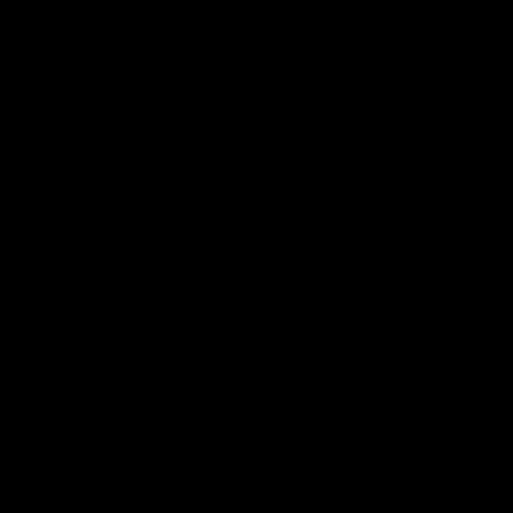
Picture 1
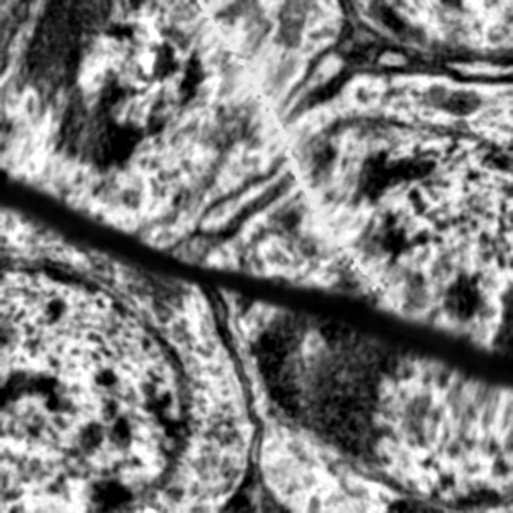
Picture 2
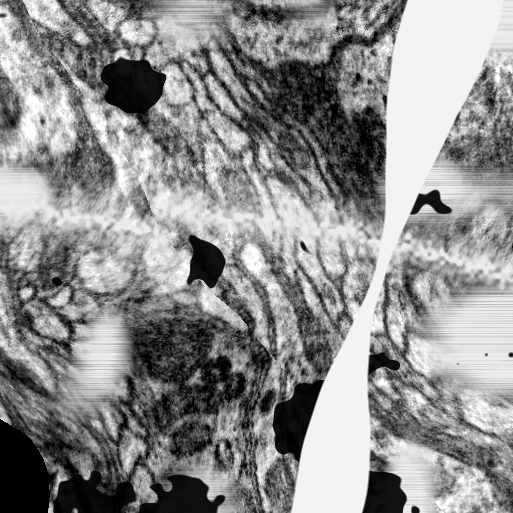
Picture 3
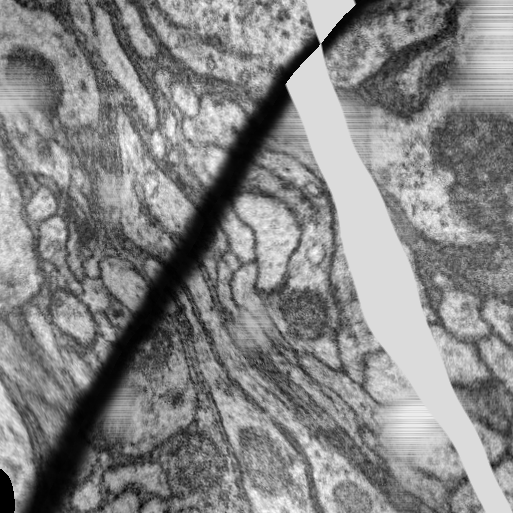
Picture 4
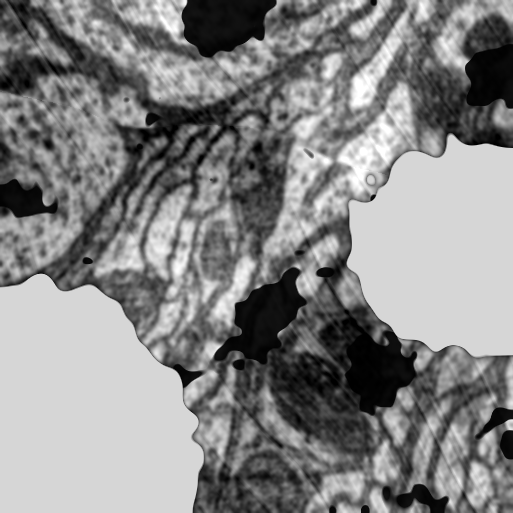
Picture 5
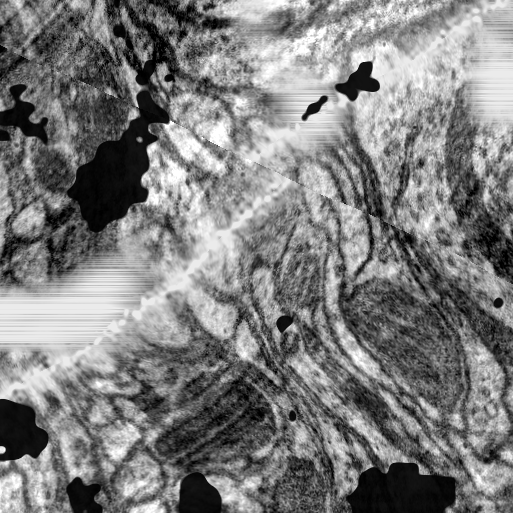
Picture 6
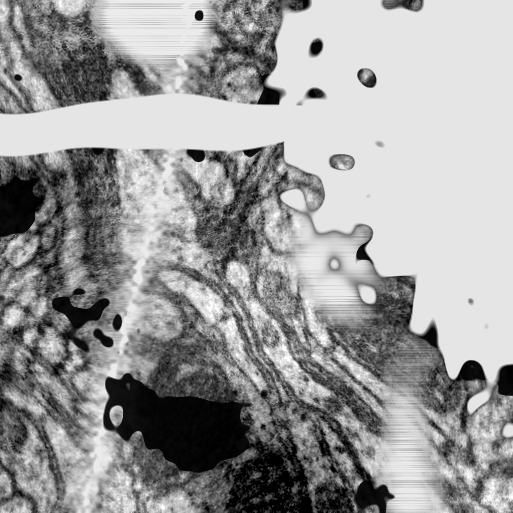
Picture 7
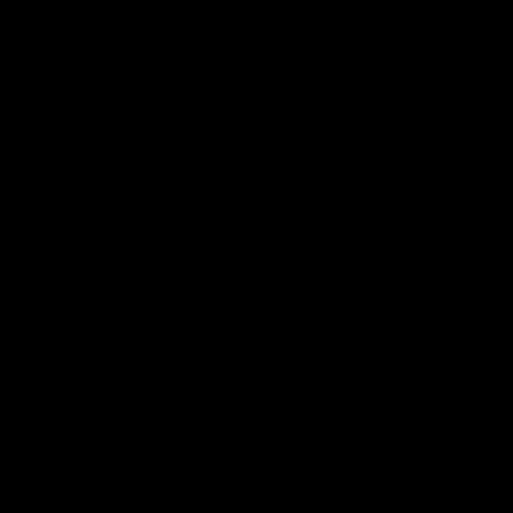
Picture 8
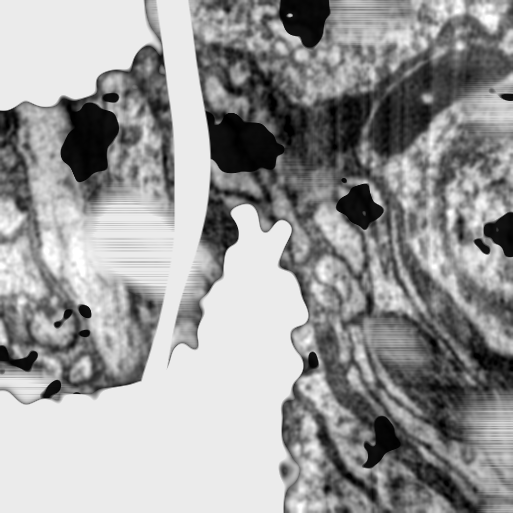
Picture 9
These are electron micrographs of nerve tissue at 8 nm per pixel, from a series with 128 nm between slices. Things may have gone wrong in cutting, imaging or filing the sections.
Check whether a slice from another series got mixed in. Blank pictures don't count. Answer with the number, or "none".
2

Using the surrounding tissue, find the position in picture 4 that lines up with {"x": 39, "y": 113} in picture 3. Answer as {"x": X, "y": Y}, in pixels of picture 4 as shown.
{"x": 80, "y": 115}

